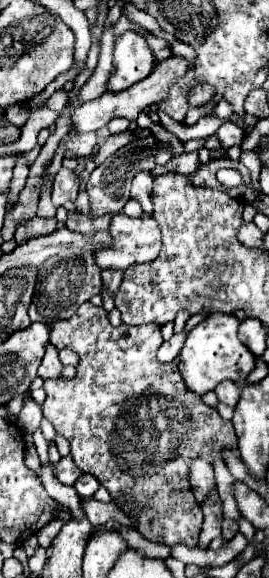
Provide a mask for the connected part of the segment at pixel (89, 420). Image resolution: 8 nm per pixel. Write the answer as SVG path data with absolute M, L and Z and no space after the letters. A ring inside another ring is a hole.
M85 302L71 318L53 324L51 344L55 348L69 348L79 356L75 378L45 380L43 384L47 392L43 416L51 420L55 430L71 442L73 462L83 472L97 476L97 480L111 492L113 500L117 500L119 492L133 500L133 504L123 510L131 512L135 520L151 520L149 530L141 530L143 534L159 534L161 540L167 540L167 546L195 546L201 532L203 514L195 504L189 486L189 464L195 456L203 456L207 462L213 462L213 456L221 456L223 446L237 450L233 424L223 420L215 408L205 406L201 396L185 386L175 364L161 364L155 360L157 348L163 344L157 324L121 324L115 328L111 326L103 308ZM123 406L125 422L117 422L123 416Z

